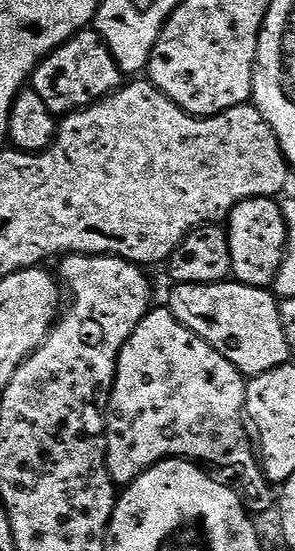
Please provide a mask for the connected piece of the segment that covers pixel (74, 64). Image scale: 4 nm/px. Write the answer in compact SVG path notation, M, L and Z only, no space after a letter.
M86 27L49 54L38 65L31 78L31 87L47 103L55 115L68 115L79 109L86 109L96 101L102 101L116 93L123 84L123 74L115 63L105 40L99 36L96 28Z

